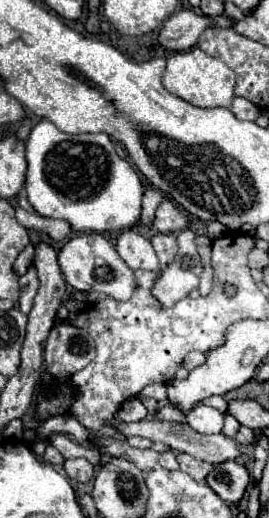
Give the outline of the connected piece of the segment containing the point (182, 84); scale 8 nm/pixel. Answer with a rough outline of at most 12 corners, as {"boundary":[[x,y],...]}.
{"boundary":[[198,46],[168,58],[162,84],[194,106],[232,106],[236,74]]}

